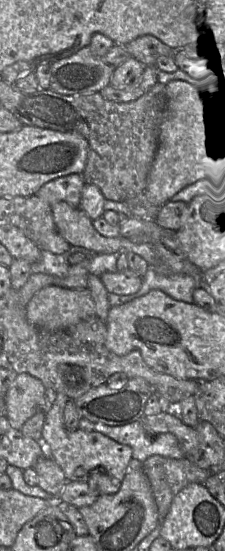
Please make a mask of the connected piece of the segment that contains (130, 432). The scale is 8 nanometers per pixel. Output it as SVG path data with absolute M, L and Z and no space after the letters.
M141 420L121 426L109 426L98 422L93 425L95 431L118 443L130 446L133 450L133 458L142 463L153 455L174 459L187 457L173 434L148 433Z

